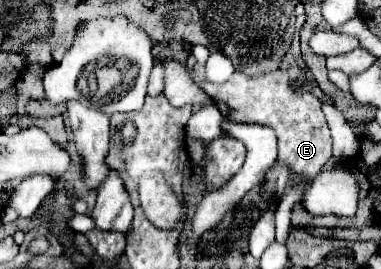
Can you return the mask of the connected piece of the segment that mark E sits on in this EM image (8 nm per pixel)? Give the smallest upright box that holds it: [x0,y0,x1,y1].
[190,71,334,181]

